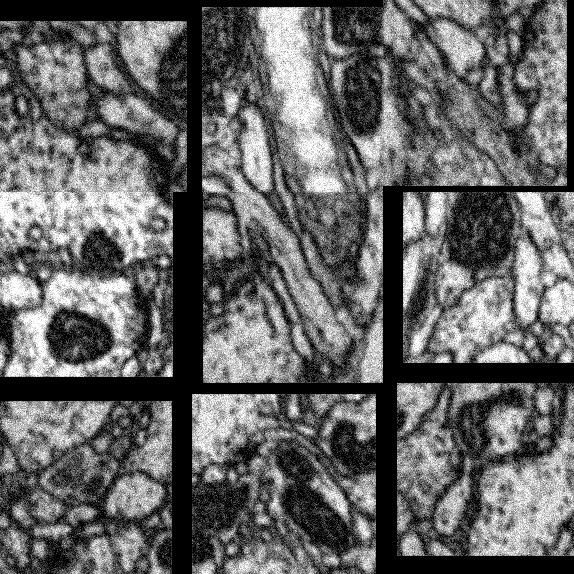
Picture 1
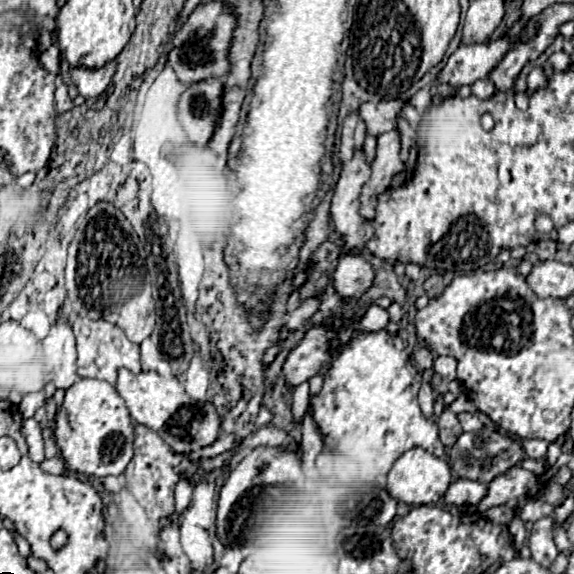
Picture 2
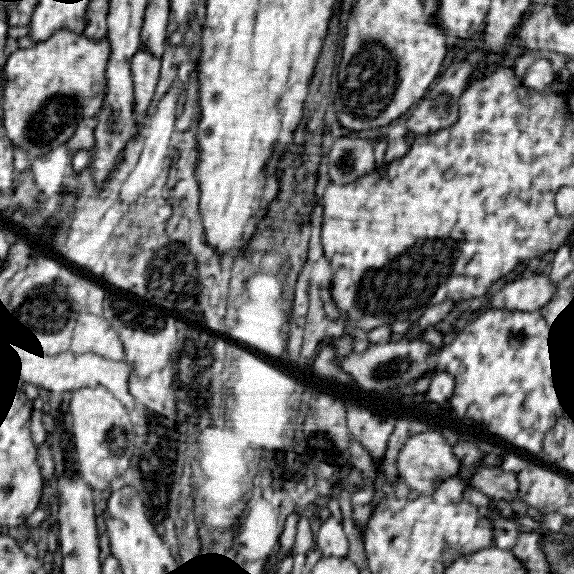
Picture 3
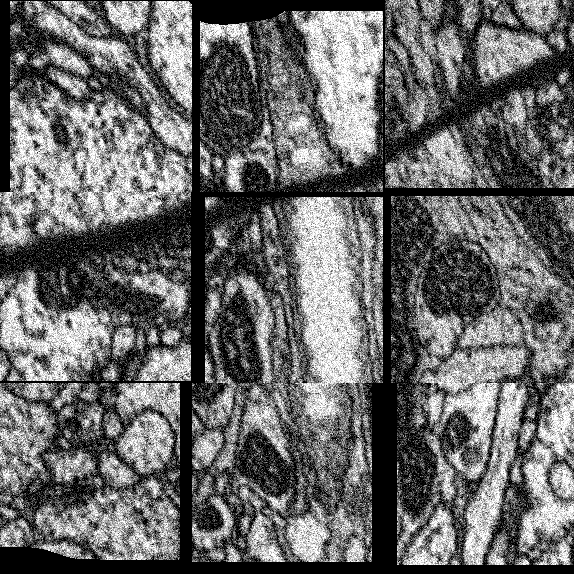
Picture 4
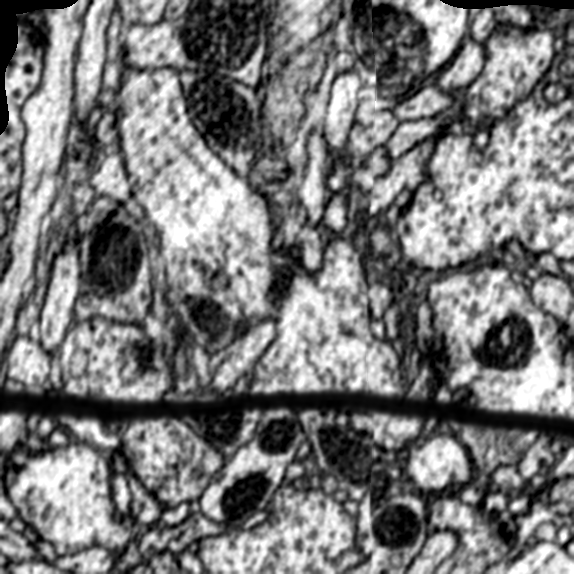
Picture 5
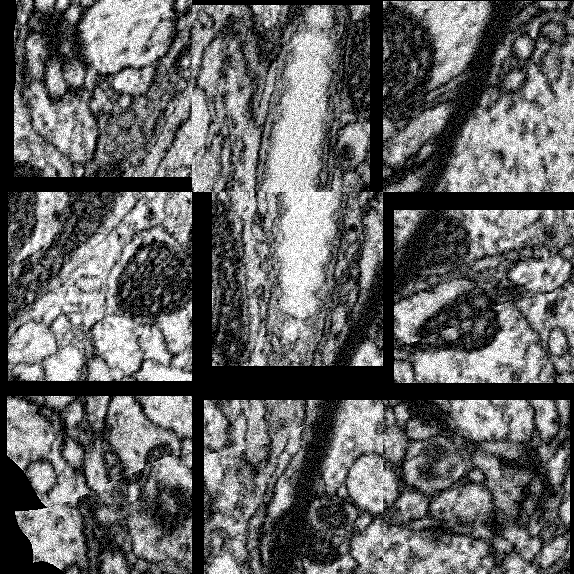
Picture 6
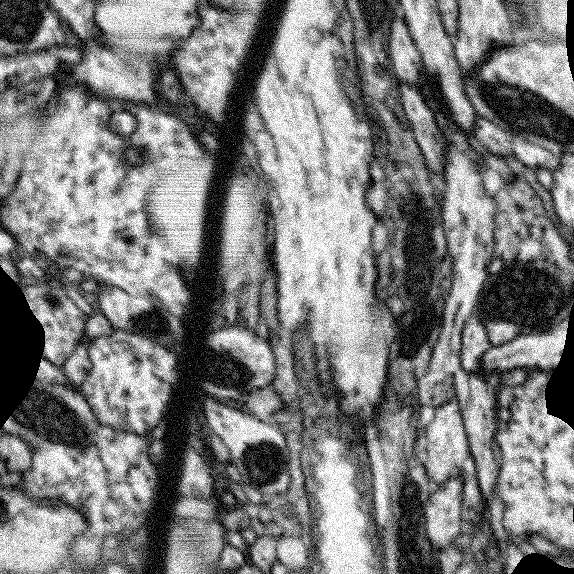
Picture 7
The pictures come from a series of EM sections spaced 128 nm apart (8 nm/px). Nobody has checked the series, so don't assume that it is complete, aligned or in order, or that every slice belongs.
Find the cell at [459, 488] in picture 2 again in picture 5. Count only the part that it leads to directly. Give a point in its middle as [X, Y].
[506, 478]

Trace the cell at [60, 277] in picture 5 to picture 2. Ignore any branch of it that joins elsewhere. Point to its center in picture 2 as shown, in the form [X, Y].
[59, 348]

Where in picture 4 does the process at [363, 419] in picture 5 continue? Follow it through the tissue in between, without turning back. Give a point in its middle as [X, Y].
[205, 449]

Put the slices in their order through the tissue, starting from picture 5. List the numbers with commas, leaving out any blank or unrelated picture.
5, 1, 2, 6, 4, 3, 7

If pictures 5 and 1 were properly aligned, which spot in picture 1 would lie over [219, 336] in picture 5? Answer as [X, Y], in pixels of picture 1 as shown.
[357, 341]

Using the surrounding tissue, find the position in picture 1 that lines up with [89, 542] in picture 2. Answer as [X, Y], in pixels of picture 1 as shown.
[495, 530]

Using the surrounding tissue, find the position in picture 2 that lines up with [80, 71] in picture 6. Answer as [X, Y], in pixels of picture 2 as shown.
[39, 78]

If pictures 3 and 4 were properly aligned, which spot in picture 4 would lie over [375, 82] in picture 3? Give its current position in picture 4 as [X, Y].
[229, 104]

